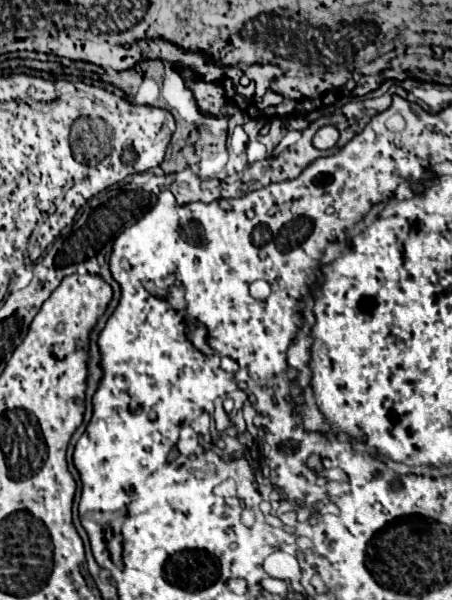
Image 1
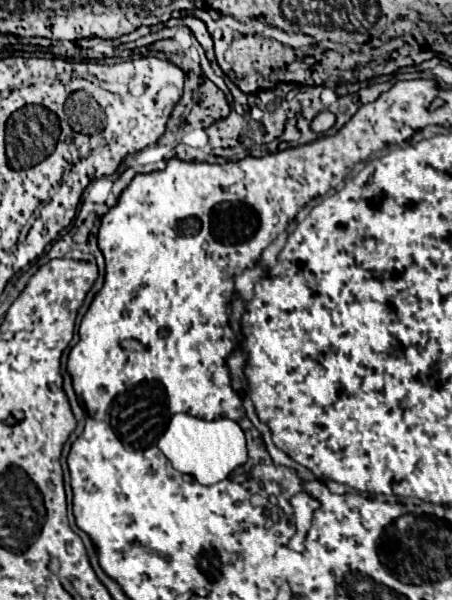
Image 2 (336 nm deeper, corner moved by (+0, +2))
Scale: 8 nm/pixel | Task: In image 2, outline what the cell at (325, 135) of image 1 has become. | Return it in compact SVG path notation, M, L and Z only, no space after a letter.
M326 109L326 111L320 111L320 113L312 119L312 131L316 131L316 133L326 133L326 131L334 125L334 121L336 121L334 113L330 113L328 109Z

